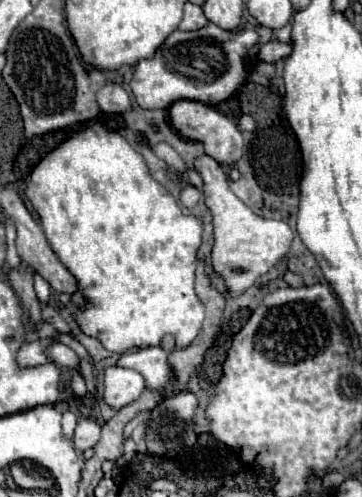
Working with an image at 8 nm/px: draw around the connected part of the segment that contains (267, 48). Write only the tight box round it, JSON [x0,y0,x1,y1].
[258,41,292,63]

